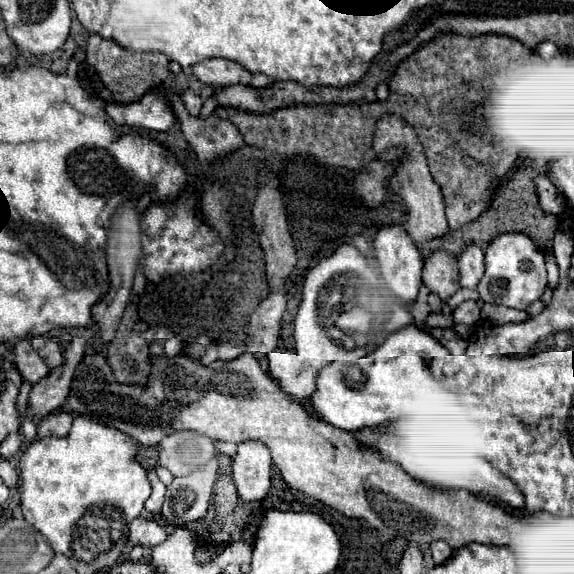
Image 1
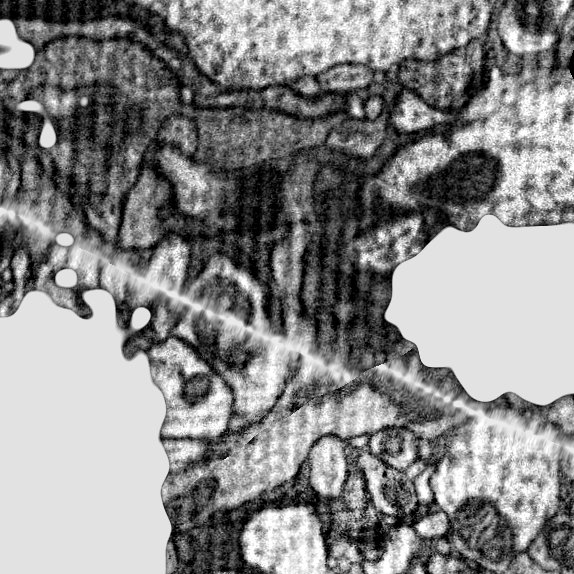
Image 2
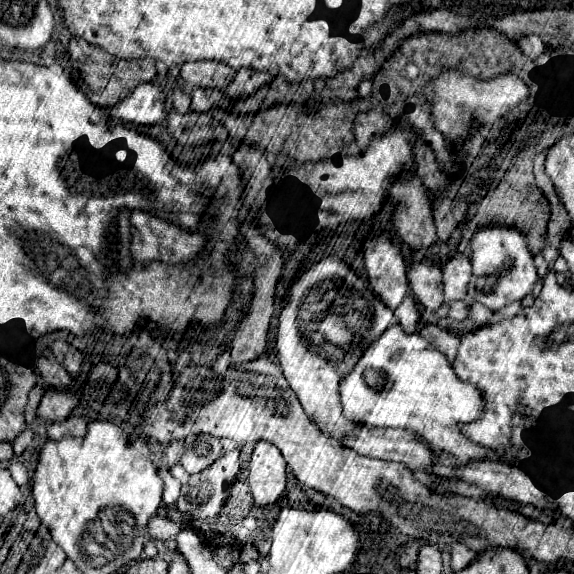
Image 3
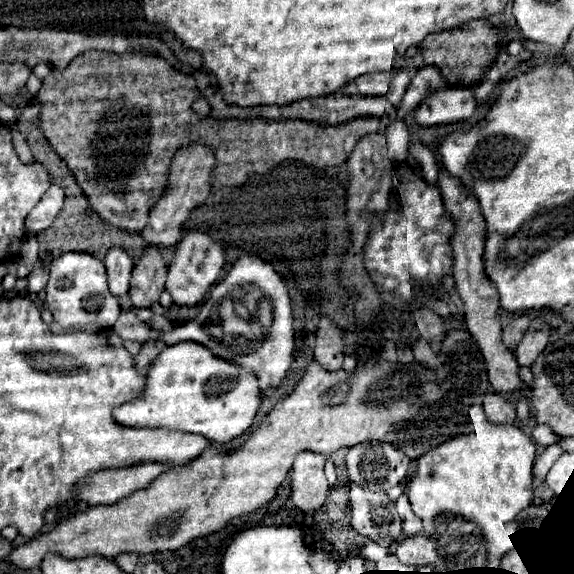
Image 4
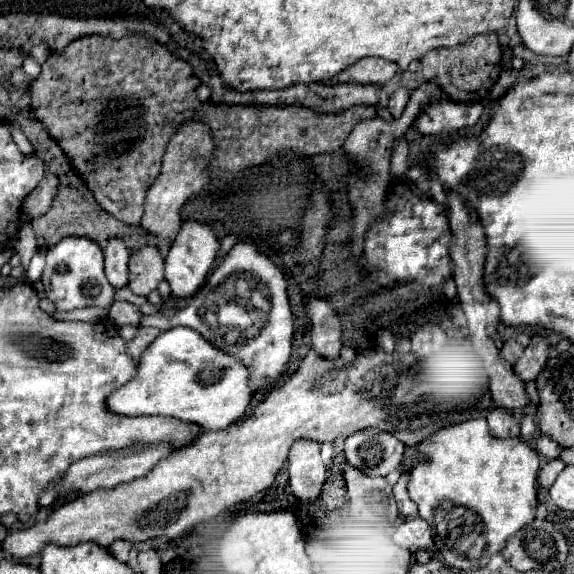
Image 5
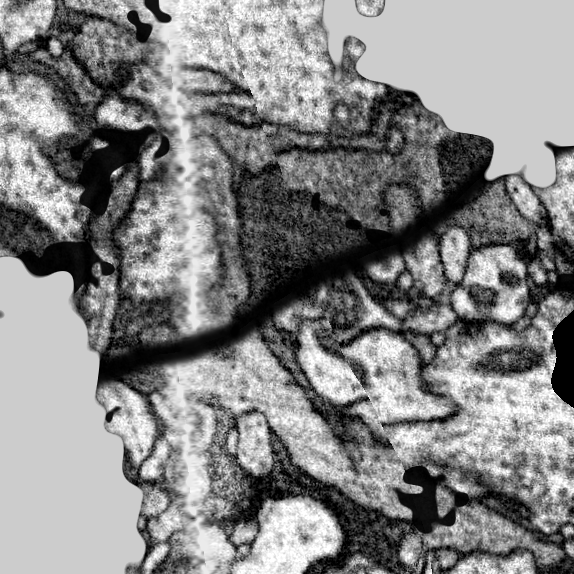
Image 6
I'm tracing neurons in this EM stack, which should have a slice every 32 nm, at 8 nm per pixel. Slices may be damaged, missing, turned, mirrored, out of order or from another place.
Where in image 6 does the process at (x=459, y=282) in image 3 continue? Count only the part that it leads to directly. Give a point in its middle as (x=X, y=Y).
(x=455, y=244)

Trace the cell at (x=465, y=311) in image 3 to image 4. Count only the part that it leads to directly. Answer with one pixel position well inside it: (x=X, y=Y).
(x=129, y=326)

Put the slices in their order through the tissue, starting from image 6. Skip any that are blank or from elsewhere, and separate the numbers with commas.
6, 4, 5, 1, 2, 3

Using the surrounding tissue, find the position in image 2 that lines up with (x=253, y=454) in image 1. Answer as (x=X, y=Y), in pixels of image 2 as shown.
(x=326, y=449)

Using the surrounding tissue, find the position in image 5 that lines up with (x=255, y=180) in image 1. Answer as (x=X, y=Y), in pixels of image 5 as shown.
(x=333, y=180)

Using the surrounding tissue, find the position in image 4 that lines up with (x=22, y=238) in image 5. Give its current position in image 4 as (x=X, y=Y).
(x=25, y=251)

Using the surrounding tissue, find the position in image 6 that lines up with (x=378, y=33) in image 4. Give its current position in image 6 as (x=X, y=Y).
(x=199, y=30)

